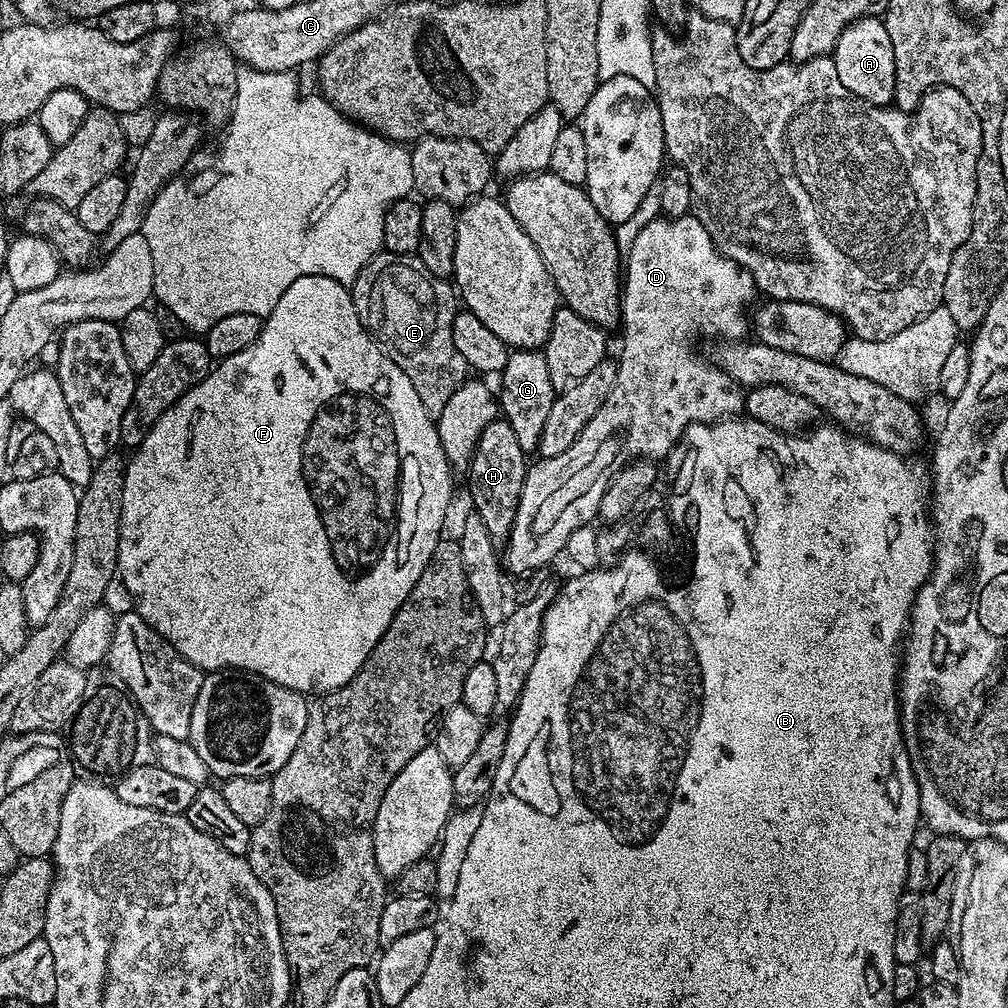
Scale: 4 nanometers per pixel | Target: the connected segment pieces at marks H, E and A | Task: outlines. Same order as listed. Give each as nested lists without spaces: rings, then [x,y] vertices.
[[[497,418],[488,423],[486,430],[482,430],[472,461],[468,463],[466,479],[468,492],[476,506],[475,513],[482,518],[486,530],[490,530],[490,538],[498,546],[507,545],[512,533],[522,486],[529,470],[529,465],[524,464],[524,460],[526,454],[522,446],[518,446],[518,437],[514,435],[514,430],[506,419]]]
[[[381,250],[352,281],[350,291],[360,323],[372,333],[376,343],[400,367],[402,374],[410,378],[410,386],[414,386],[429,416],[439,416],[442,406],[450,402],[450,394],[454,394],[454,390],[458,390],[458,386],[470,376],[466,358],[462,358],[458,346],[454,346],[452,323],[458,311],[458,296],[453,285],[445,277],[430,274],[419,255],[399,256]]]
[[[862,16],[848,25],[836,43],[834,53],[838,79],[842,86],[858,98],[866,98],[871,104],[893,103],[896,94],[896,67],[894,66],[894,46],[890,42],[890,34],[886,30],[883,19],[878,16]]]

